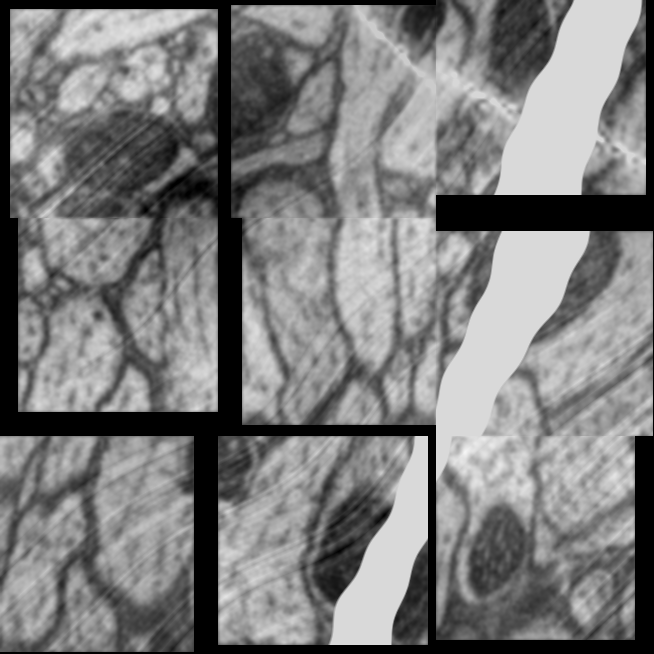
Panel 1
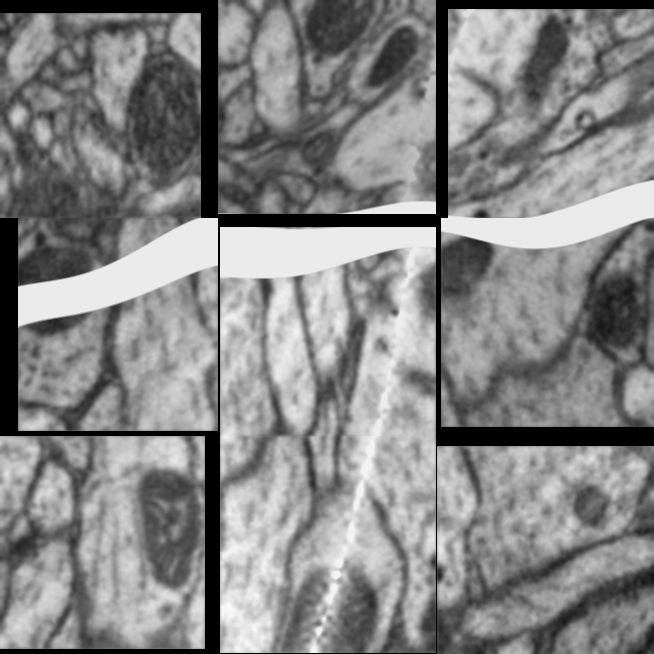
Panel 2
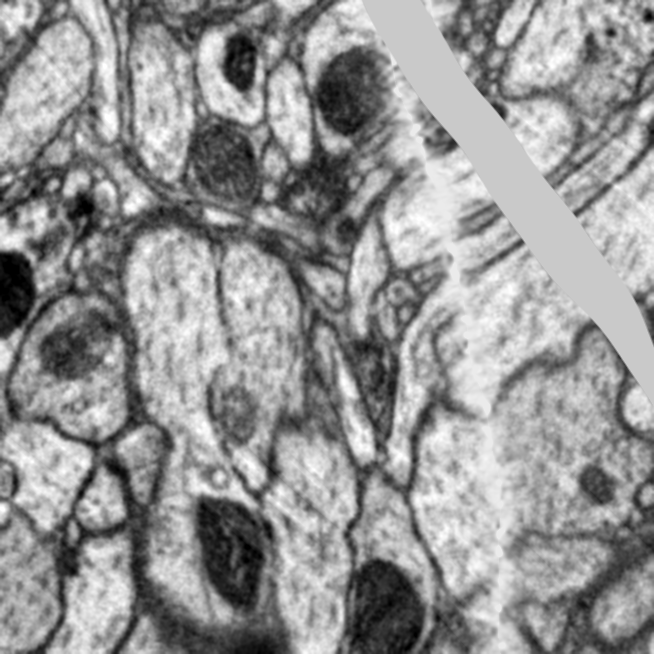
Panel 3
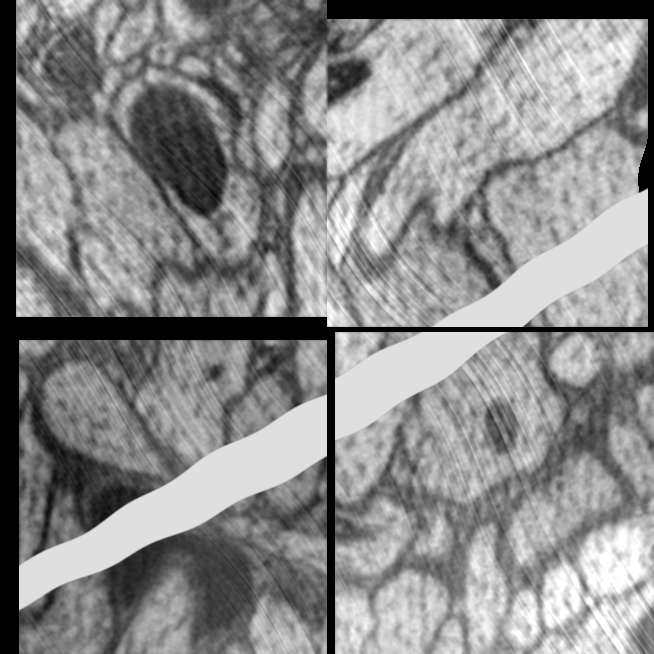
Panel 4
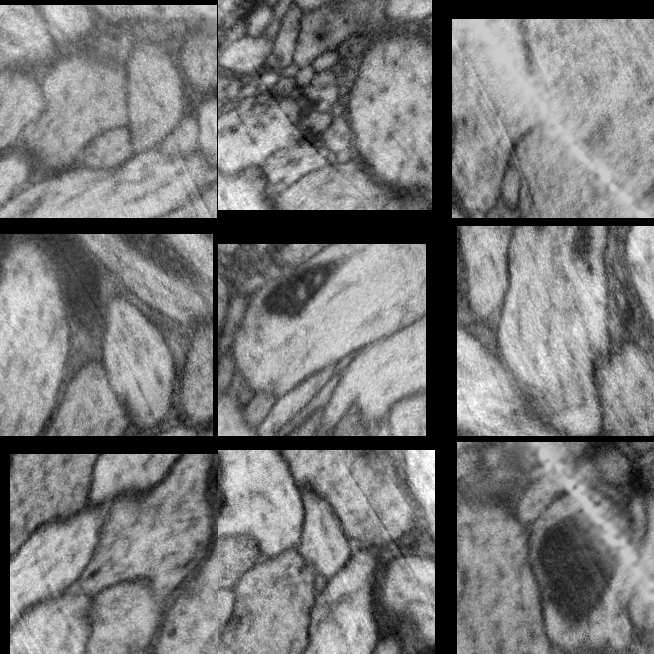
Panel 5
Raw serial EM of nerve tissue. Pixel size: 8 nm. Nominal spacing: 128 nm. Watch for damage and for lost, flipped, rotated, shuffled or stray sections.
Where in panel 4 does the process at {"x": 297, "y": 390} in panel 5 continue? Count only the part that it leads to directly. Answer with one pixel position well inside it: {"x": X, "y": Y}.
{"x": 341, "y": 223}

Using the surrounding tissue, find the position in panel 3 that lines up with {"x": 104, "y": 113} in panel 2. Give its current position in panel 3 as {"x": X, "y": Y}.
{"x": 161, "y": 189}

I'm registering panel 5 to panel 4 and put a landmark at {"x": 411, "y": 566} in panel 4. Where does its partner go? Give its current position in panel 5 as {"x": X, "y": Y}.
{"x": 79, "y": 79}

